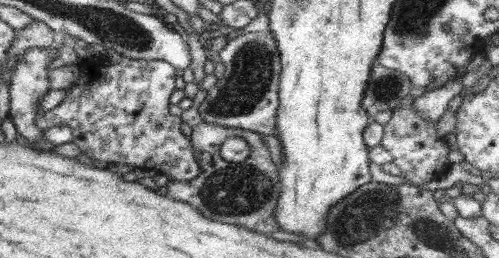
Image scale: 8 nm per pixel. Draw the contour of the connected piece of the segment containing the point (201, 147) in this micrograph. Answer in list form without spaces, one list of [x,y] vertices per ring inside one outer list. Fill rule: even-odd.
[[[200,88],[193,98],[192,107],[180,115],[192,128],[190,140],[201,173],[190,181],[165,181],[168,188],[166,197],[192,205],[198,212],[203,213],[204,217],[214,221],[244,226],[265,234],[280,230],[280,224],[273,215],[274,205],[280,196],[281,183],[278,178],[278,167],[272,162],[268,145],[264,143],[261,134],[253,131],[212,125],[212,122],[206,123],[199,110],[199,105],[206,96],[207,91]],[[228,137],[240,137],[248,142],[250,156],[242,163],[230,163],[220,157],[220,148]]]

